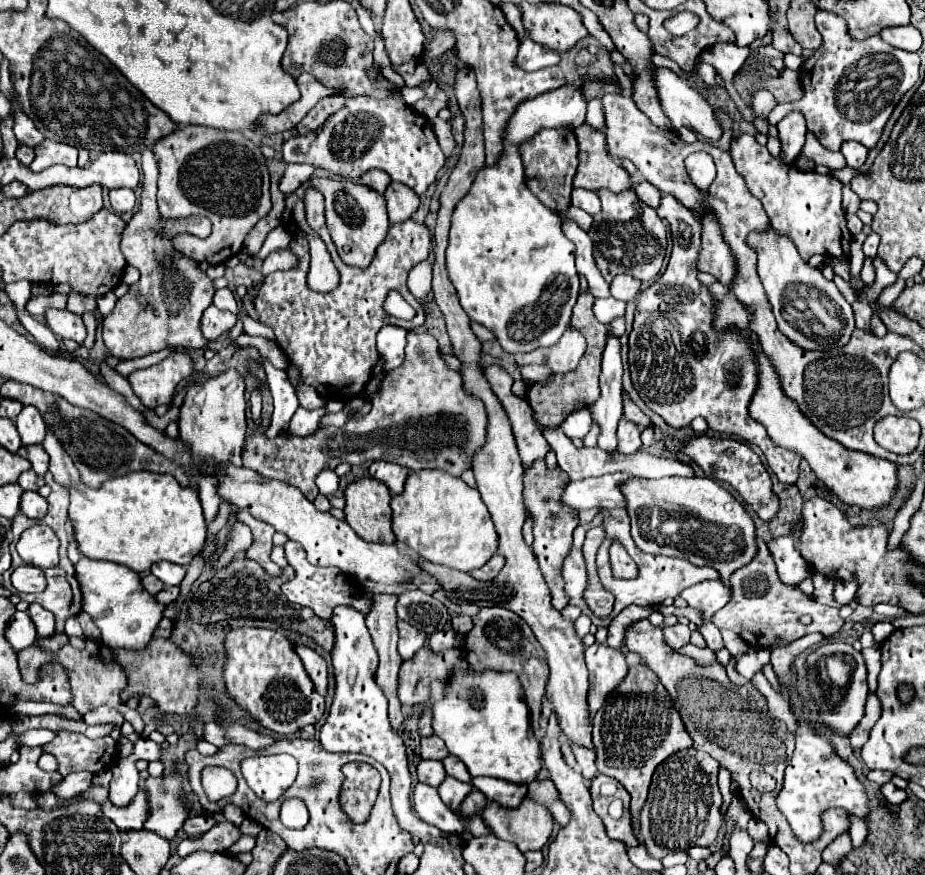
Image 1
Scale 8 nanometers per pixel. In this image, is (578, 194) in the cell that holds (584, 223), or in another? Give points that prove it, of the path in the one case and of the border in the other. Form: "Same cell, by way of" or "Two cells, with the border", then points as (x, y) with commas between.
Two cells, with the border (572, 206), (579, 207), (579, 209), (583, 209), (583, 211), (586, 211), (588, 214), (591, 214), (593, 216)

